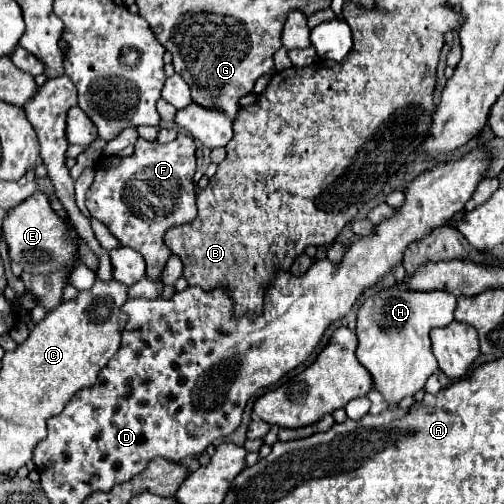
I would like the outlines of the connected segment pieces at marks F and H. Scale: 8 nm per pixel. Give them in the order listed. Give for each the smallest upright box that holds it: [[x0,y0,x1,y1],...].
[[87,133,197,279],[357,287,457,405]]

